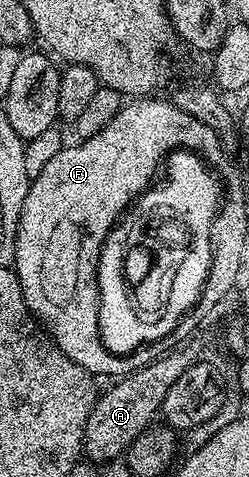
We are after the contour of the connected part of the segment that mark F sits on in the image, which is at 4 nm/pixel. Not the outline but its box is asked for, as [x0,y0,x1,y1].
[16,95,226,379]

